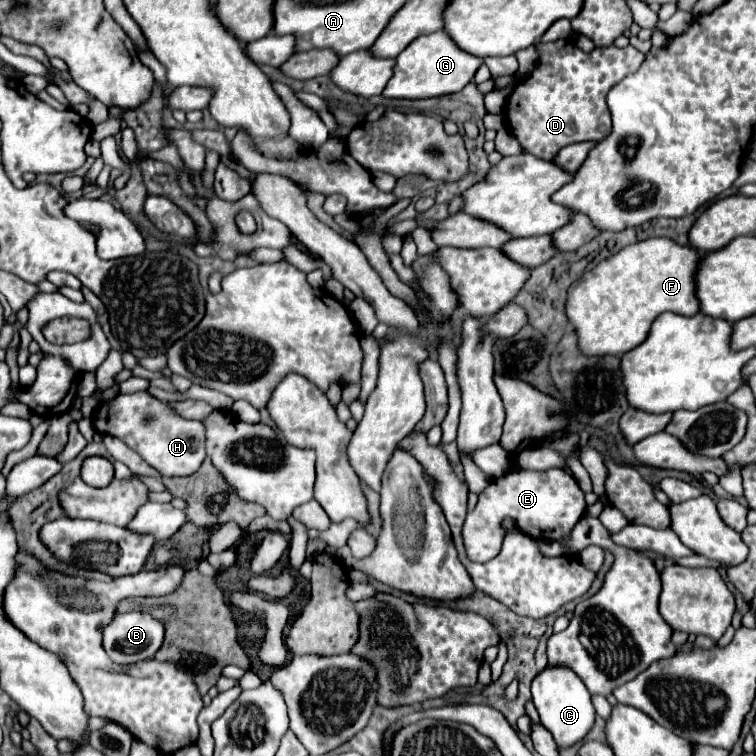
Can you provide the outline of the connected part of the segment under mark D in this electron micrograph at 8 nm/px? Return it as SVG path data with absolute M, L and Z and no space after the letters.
M556 40L550 44L538 42L536 46L540 48L538 66L528 78L524 78L522 82L514 86L514 90L510 92L506 100L506 108L504 108L508 126L512 128L512 134L520 142L522 150L538 158L552 160L558 156L560 148L568 144L586 142L586 140L594 140L594 142L604 140L604 136L608 136L608 132L612 130L612 120L610 120L610 112L606 106L606 94L626 74L636 72L636 68L640 68L640 64L644 62L644 54L632 46L626 46L626 48L606 46L606 48L594 48L592 52L582 52L568 40Z

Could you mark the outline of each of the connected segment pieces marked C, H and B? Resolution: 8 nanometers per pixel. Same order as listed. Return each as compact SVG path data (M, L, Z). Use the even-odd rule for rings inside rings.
M546 666L544 672L532 680L532 700L544 728L554 736L558 746L572 746L574 742L582 740L594 724L596 712L590 702L590 692L576 672L566 666Z
M136 392L126 396L120 394L114 402L100 406L102 410L96 410L92 414L94 428L98 428L98 432L102 434L120 438L162 476L190 476L200 468L206 456L206 432L200 420L184 420L182 416L176 416L176 412L172 412L166 402L156 400L148 392ZM148 416L152 420L146 420Z
M128 612L116 614L112 624L104 626L104 650L108 652L110 660L116 664L132 664L138 660L152 658L164 642L164 622L152 618L146 612Z

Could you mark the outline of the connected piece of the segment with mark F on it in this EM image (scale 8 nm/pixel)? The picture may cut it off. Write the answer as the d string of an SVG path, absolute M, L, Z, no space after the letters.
M648 238L622 248L608 260L602 260L596 268L586 272L568 290L566 316L574 324L578 334L578 346L586 356L622 356L648 338L652 320L662 312L676 312L682 316L694 316L700 312L700 300L696 300L696 272L702 254L692 246L682 246L670 238Z

